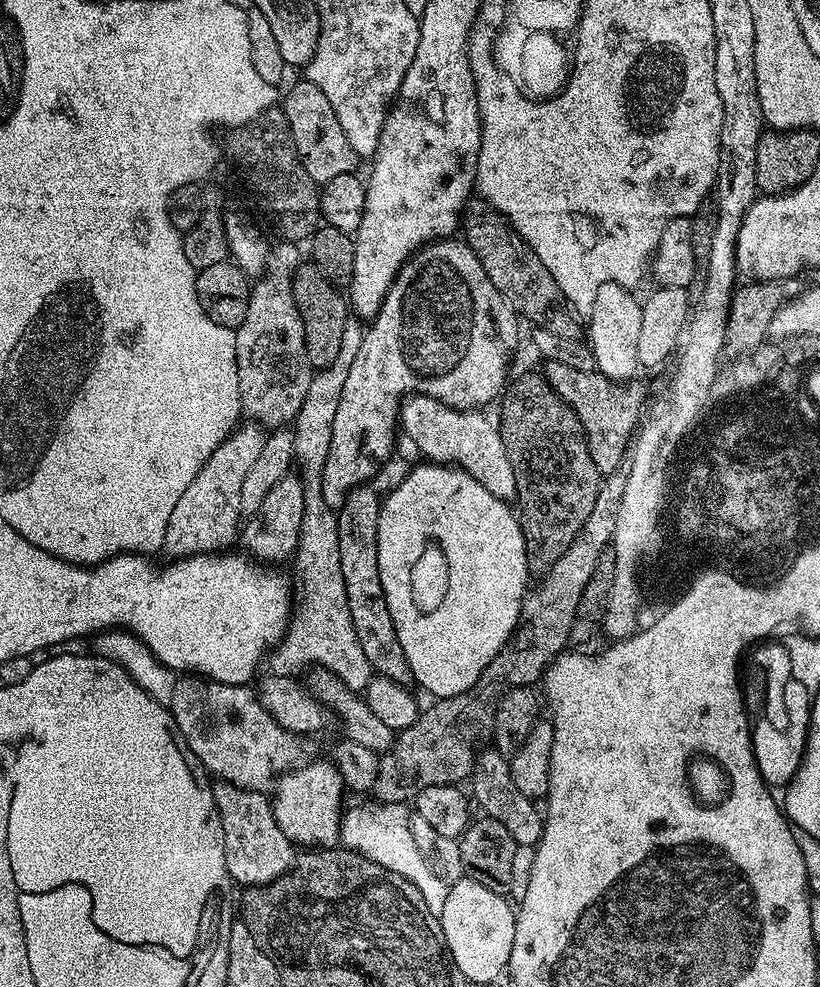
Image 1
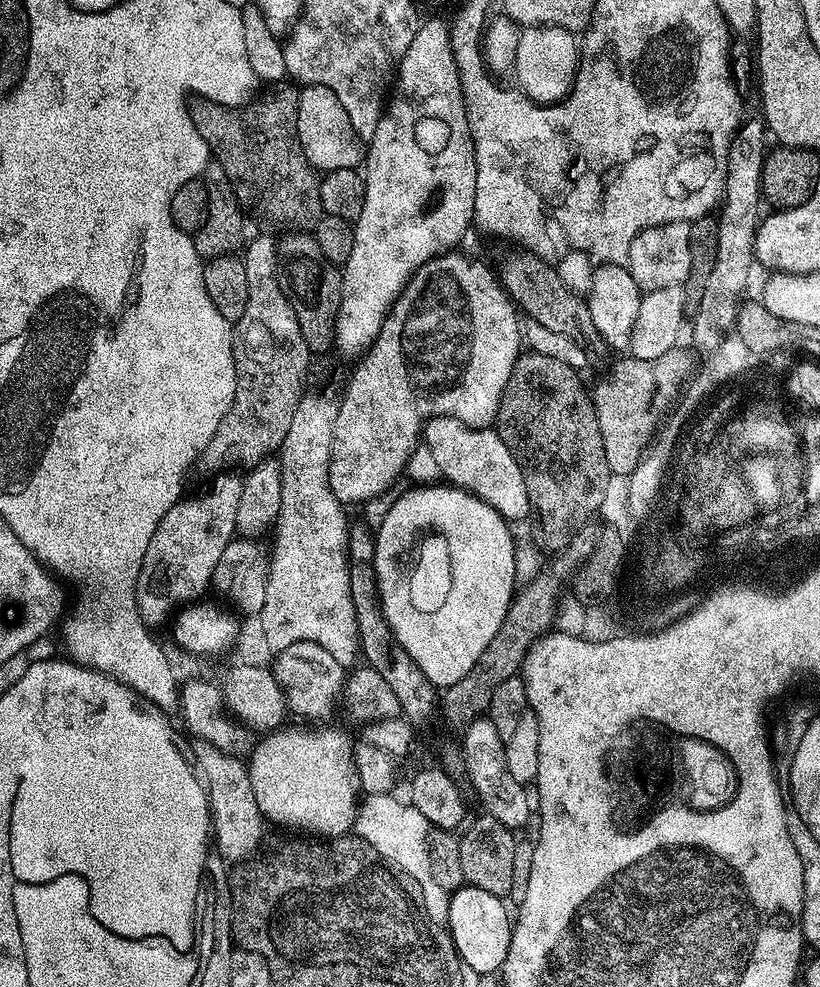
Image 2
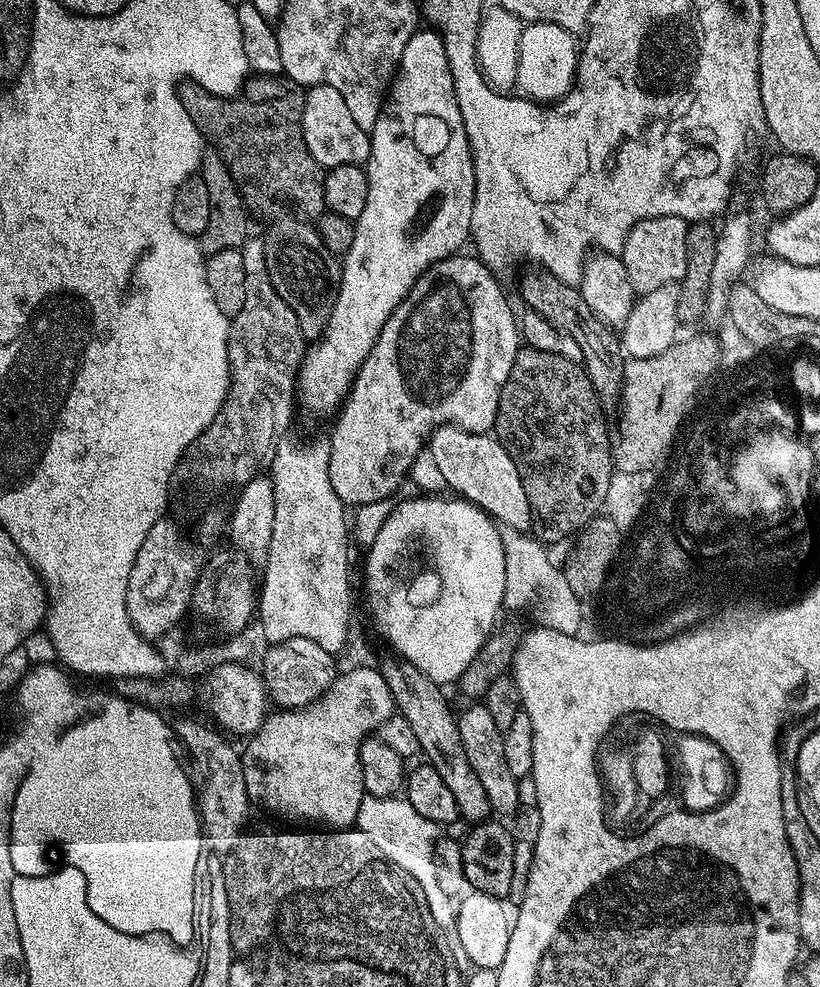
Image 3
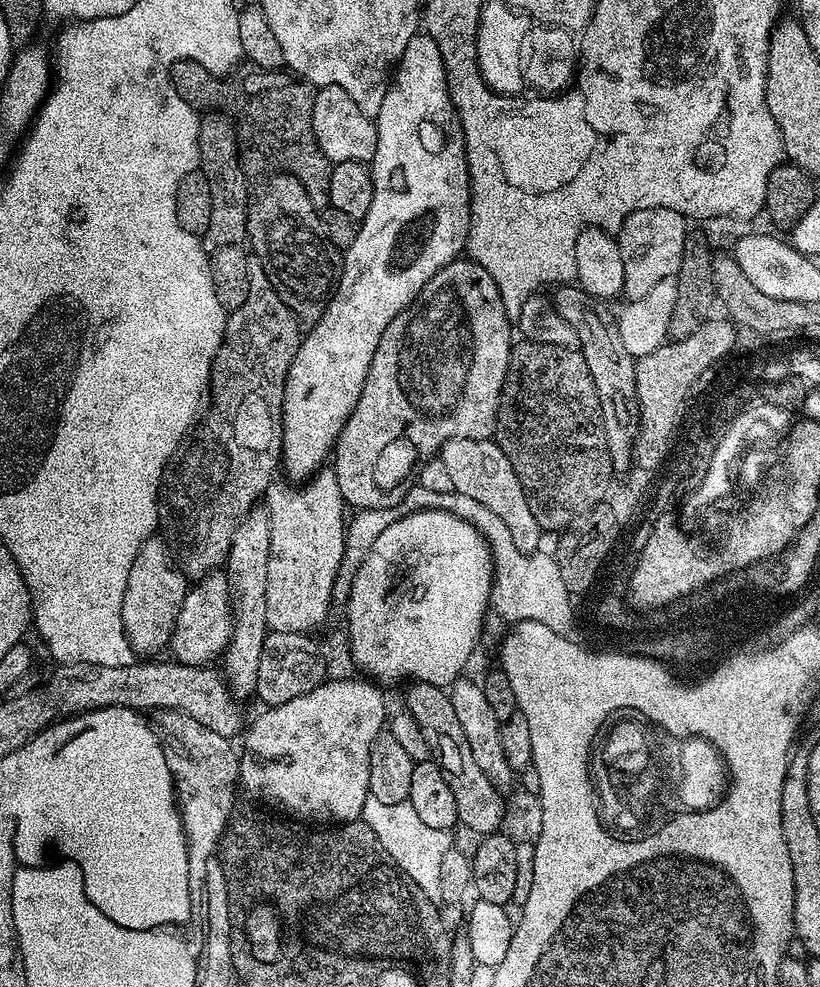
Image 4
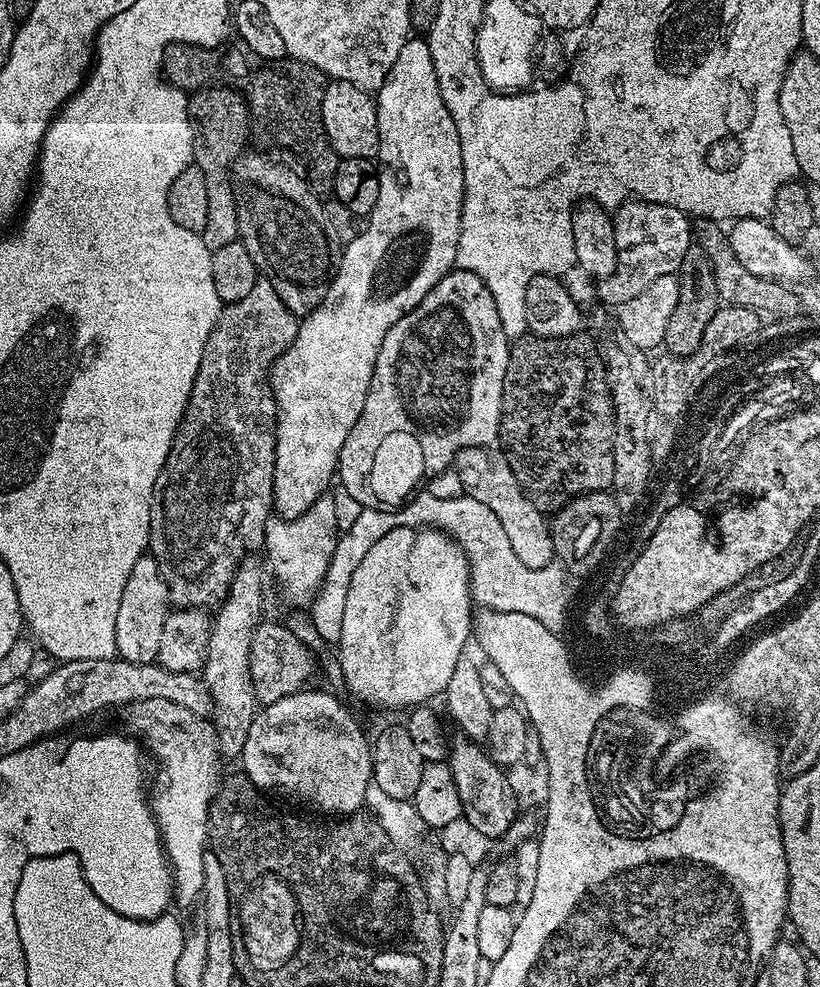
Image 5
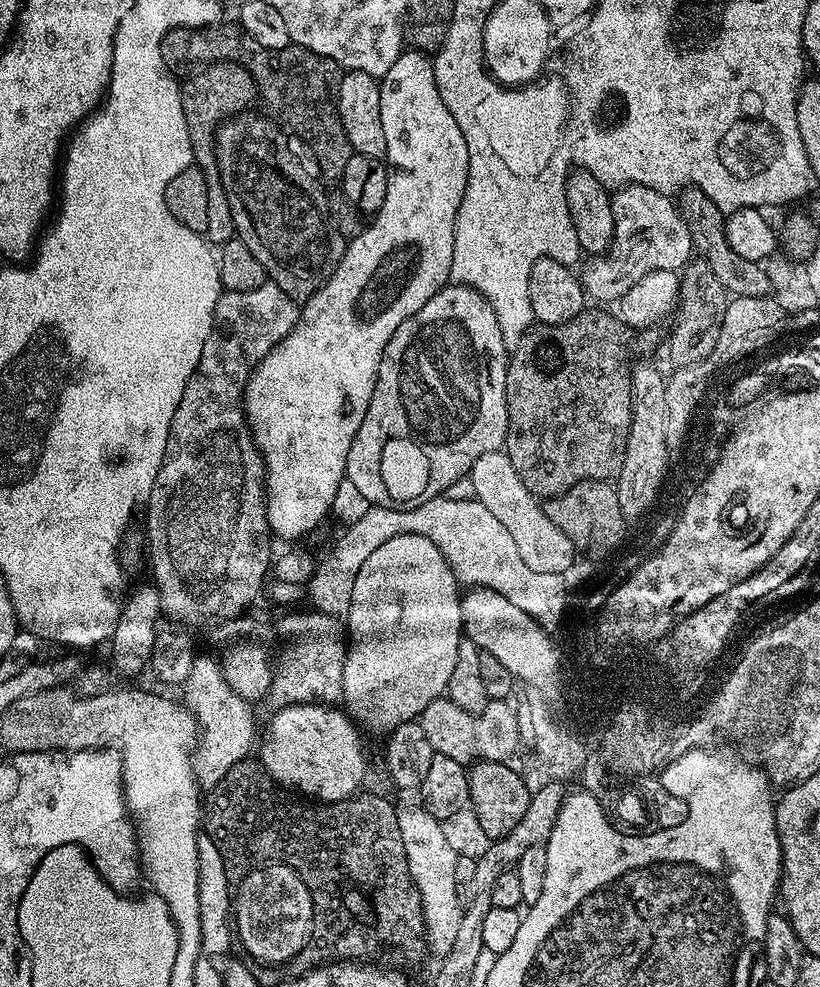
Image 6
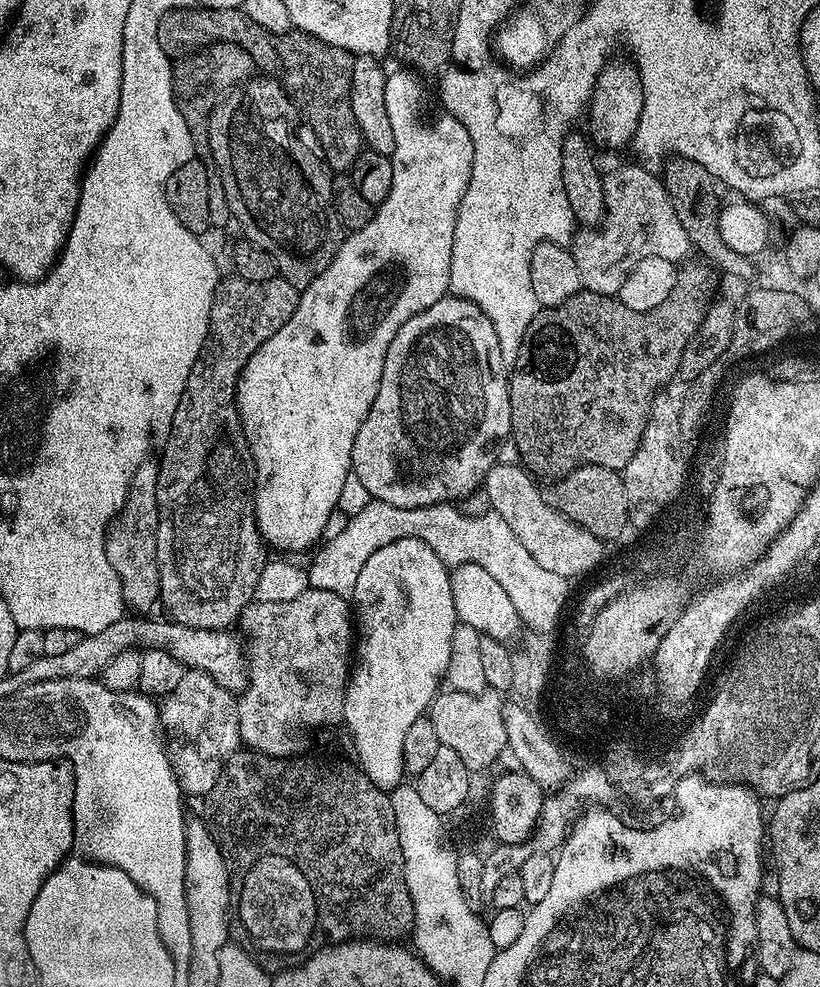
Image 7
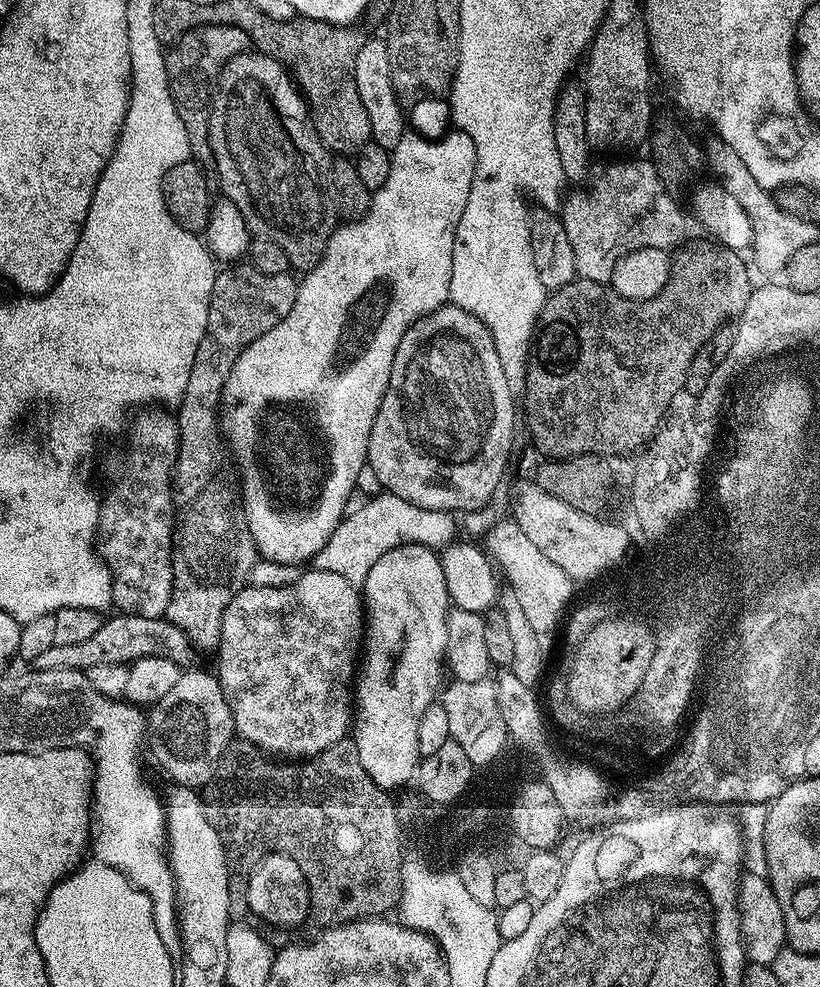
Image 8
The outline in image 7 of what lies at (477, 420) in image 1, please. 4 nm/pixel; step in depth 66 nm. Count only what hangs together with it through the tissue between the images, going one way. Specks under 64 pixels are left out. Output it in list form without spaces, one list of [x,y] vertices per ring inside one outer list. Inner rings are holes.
[[[499,461],[493,463],[487,472],[482,490],[486,492],[489,507],[505,519],[508,526],[514,528],[514,534],[520,536],[526,548],[538,558],[542,566],[546,566],[546,570],[553,571],[559,577],[569,578],[574,572],[588,569],[600,554],[600,548],[594,542],[597,536],[590,534],[585,528],[578,527],[556,508],[548,510],[546,506],[542,506],[538,502],[541,489],[533,480],[531,473],[519,463]]]

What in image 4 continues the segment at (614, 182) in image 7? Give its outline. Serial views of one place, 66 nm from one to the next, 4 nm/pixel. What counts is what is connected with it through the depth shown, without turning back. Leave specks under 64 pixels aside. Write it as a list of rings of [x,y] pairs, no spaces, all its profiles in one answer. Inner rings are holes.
[[[647,208],[634,210],[618,233],[618,243],[624,267],[625,301],[637,300],[646,295],[653,286],[658,286],[662,278],[676,276],[683,260],[683,227],[682,214],[665,208]]]

